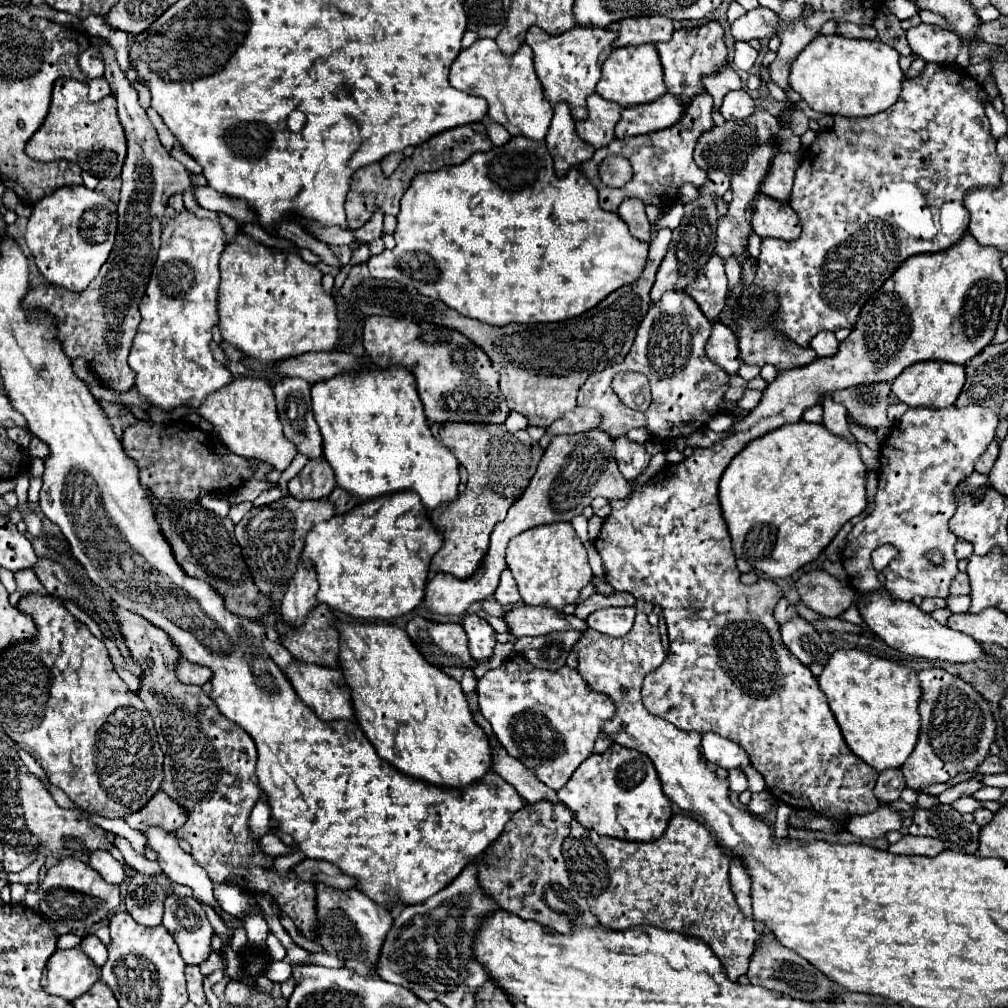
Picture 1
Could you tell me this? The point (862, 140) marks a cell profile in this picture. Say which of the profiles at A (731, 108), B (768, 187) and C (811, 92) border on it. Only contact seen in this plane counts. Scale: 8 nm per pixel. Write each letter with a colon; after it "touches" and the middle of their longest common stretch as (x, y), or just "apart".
A: apart
B: touches (793, 178)
C: touches (878, 111)

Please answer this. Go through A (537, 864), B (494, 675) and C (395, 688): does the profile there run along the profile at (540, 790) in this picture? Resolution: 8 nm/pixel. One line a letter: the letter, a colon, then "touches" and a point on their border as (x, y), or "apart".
A: touches (542, 801)
B: touches (524, 765)
C: touches (492, 754)

